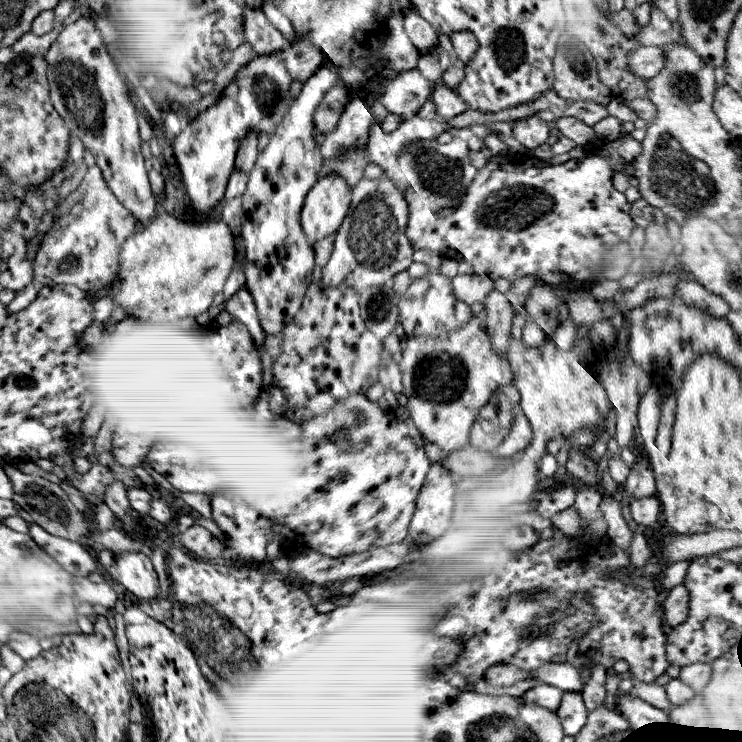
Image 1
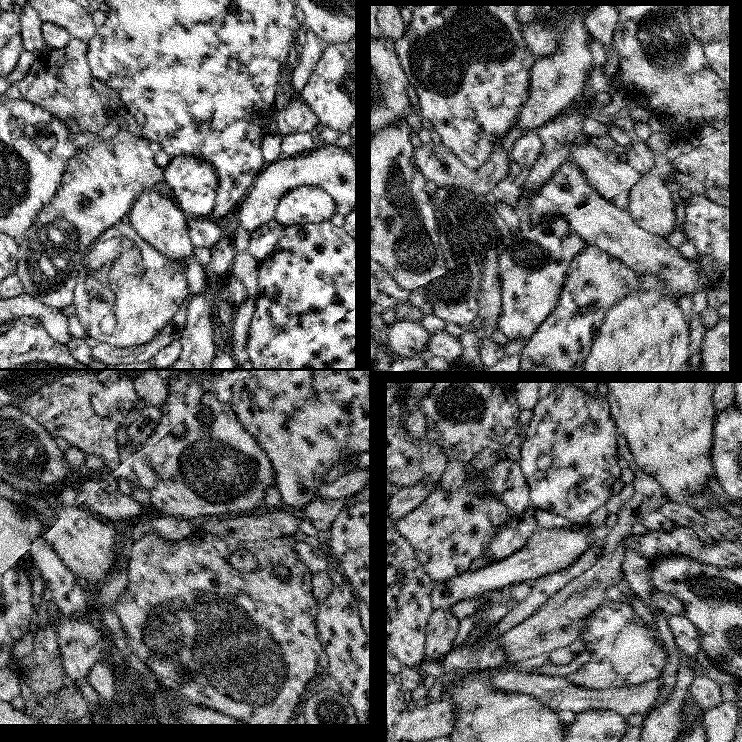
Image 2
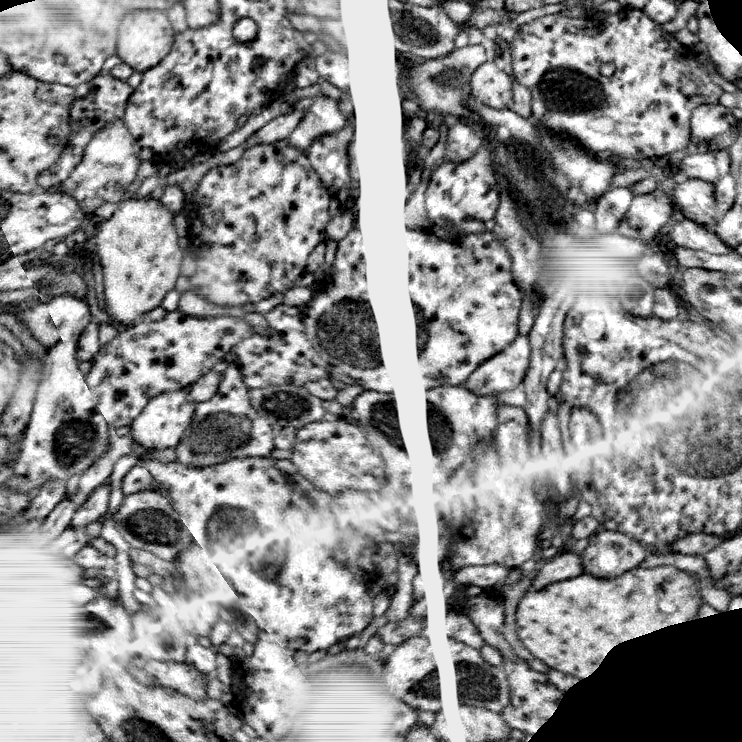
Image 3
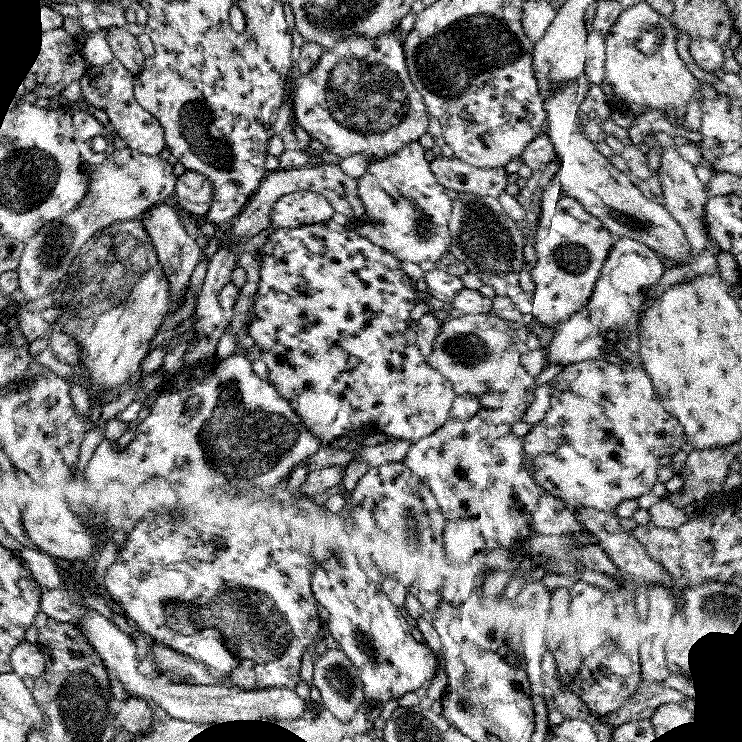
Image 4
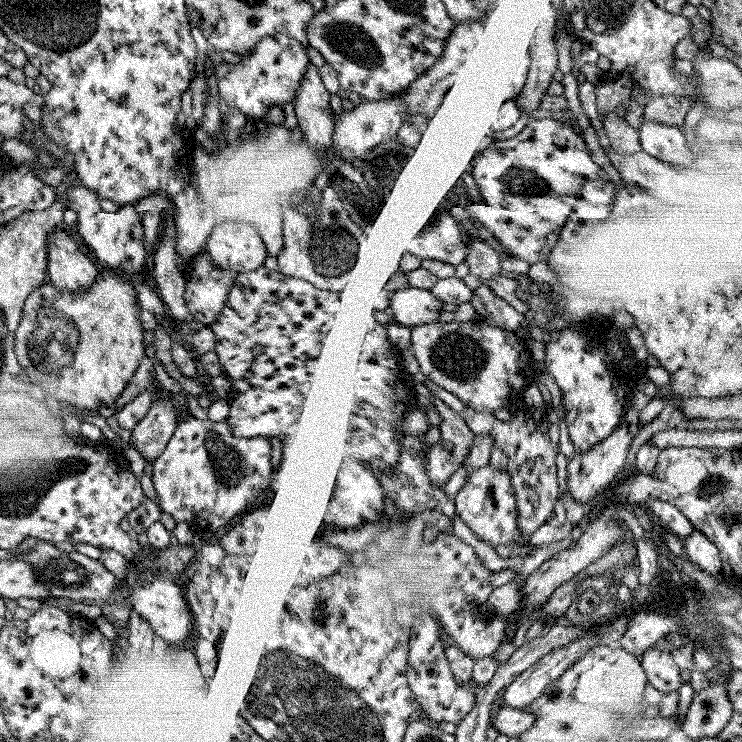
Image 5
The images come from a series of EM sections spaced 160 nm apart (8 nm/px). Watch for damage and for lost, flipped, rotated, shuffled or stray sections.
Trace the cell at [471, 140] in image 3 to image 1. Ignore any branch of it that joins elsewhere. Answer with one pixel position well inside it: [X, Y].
[200, 542]

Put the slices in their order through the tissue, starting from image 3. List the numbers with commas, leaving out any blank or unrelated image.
3, 1, 5, 2, 4

